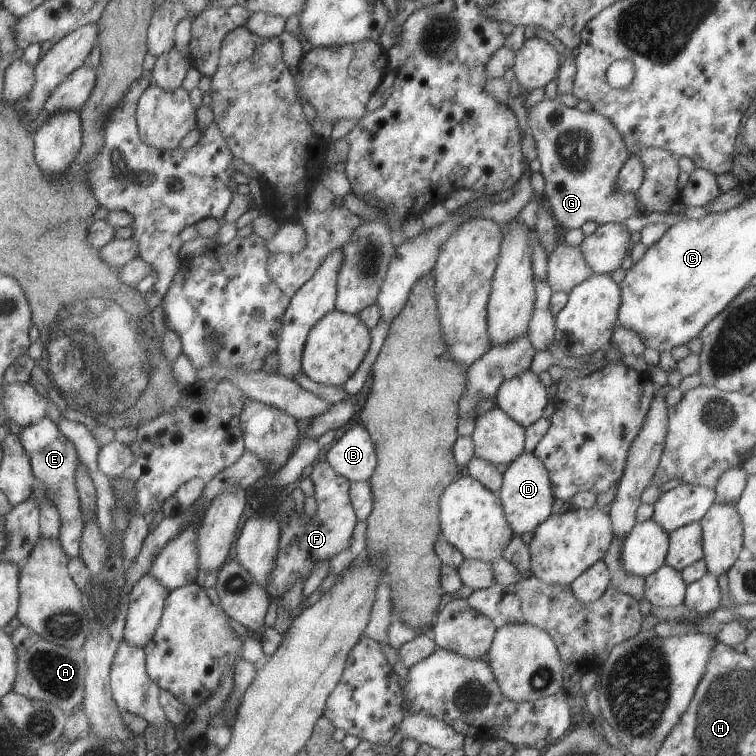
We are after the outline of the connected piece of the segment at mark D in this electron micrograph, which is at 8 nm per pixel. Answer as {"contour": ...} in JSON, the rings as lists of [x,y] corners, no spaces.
{"contour":[[[521,453],[502,474],[502,483],[498,492],[501,506],[509,528],[515,535],[533,531],[551,512],[552,495],[547,469],[533,453]]]}

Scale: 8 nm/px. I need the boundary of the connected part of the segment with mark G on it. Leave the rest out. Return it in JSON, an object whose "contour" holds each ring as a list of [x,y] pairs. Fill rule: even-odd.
{"contour":[[[558,98],[542,100],[537,105],[527,108],[528,128],[535,141],[536,157],[540,162],[540,174],[544,178],[543,199],[558,227],[579,228],[587,220],[603,223],[623,223],[629,216],[647,216],[638,205],[635,193],[622,191],[616,183],[616,176],[628,157],[626,144],[619,136],[617,129],[607,117],[587,110],[581,112],[574,107],[566,107]]]}

